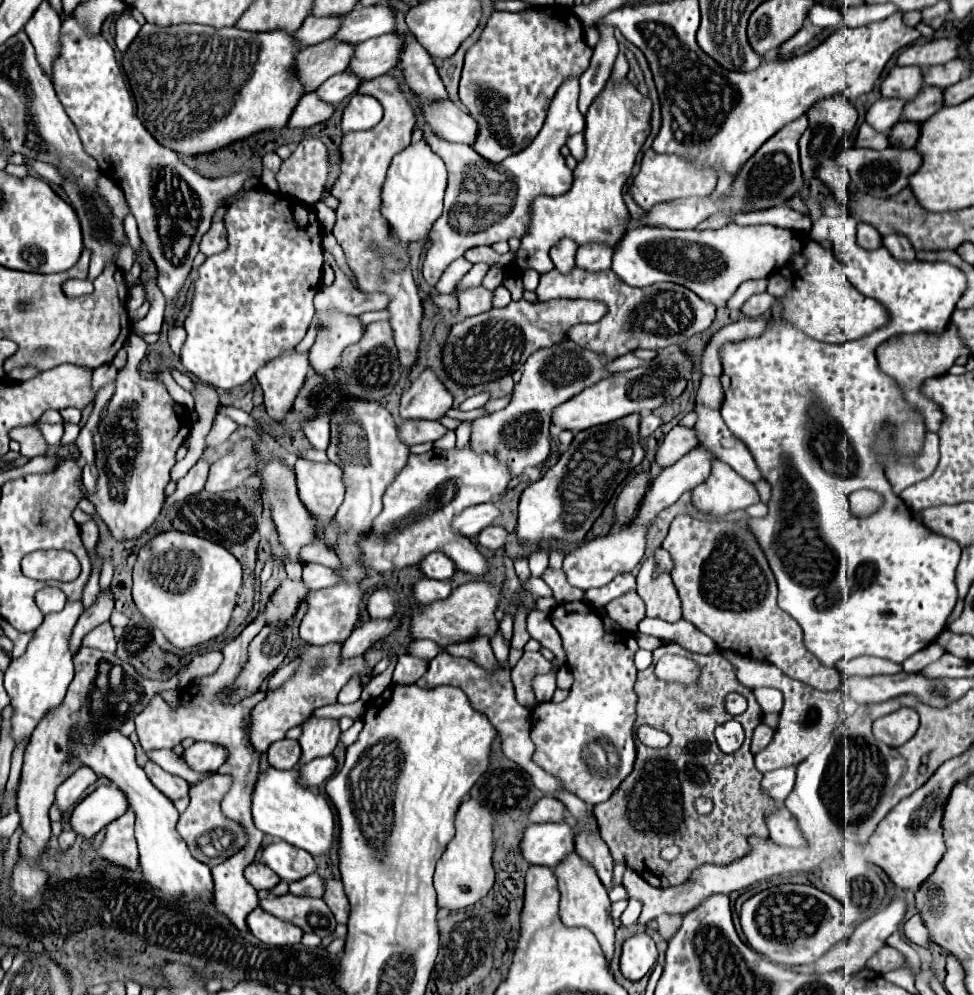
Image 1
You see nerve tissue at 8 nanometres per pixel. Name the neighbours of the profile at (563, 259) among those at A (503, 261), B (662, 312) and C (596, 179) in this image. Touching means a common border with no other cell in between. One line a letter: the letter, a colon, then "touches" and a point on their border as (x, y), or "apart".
A: apart
B: touches (562, 272)
C: touches (556, 244)

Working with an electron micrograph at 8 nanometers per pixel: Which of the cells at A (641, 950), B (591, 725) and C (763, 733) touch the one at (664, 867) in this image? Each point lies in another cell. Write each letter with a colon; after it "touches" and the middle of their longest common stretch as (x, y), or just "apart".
A: apart
B: touches (623, 779)
C: touches (751, 739)

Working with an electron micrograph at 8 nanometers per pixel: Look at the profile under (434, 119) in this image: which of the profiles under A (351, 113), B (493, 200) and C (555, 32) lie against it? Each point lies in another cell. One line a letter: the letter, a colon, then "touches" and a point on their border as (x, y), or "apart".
A: apart
B: touches (445, 139)
C: touches (475, 122)

